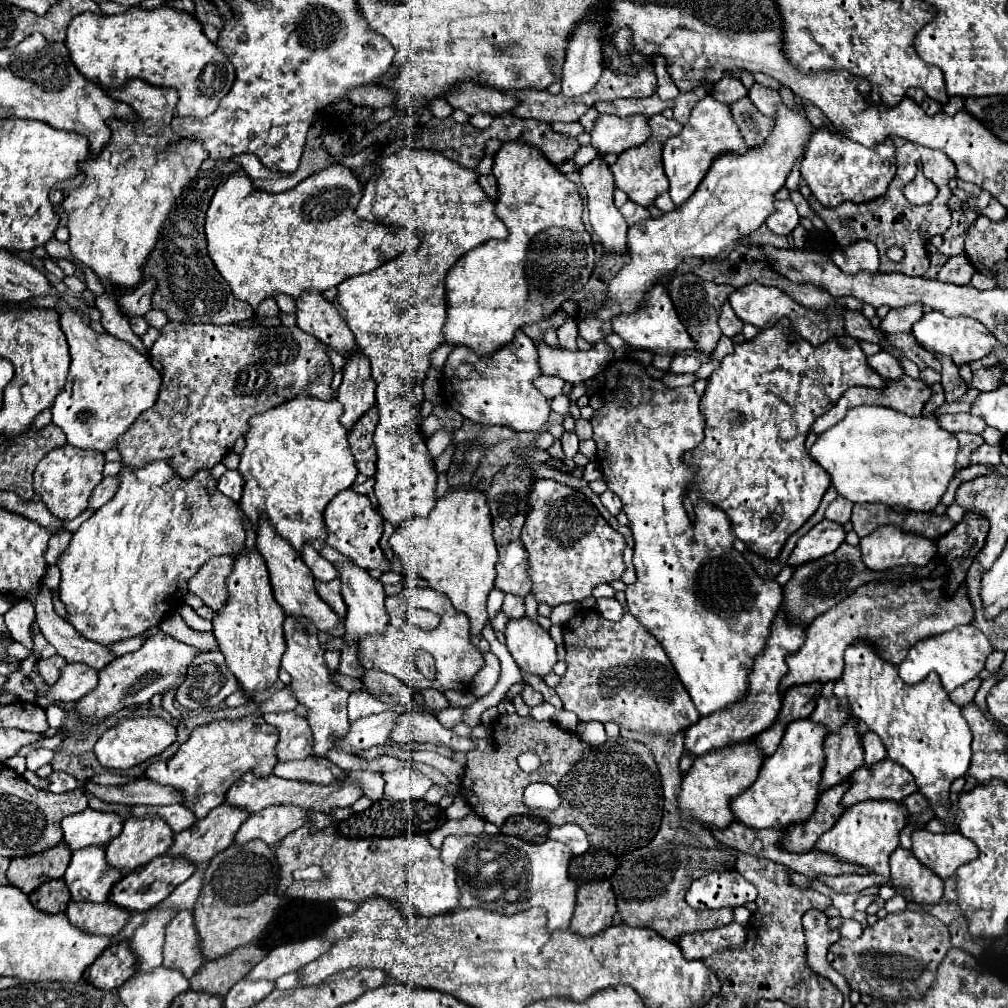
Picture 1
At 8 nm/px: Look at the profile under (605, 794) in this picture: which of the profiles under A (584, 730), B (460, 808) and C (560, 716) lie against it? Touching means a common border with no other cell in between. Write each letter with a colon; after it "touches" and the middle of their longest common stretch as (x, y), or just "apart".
A: touches (589, 741)
B: touches (466, 801)
C: touches (562, 728)

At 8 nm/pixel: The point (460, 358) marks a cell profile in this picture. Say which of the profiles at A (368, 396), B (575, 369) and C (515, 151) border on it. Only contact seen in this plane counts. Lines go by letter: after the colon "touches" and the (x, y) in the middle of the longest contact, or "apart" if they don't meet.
A: apart
B: touches (537, 356)
C: touches (492, 352)

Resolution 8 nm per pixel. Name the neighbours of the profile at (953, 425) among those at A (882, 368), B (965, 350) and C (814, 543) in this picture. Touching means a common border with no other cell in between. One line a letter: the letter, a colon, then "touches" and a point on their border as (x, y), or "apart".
A: apart
B: apart
C: apart

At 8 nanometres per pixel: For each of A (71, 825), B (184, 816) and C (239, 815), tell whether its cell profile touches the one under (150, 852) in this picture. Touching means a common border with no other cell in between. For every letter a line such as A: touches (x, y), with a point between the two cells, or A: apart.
A: touches (117, 835)
B: touches (160, 817)
C: touches (172, 842)

